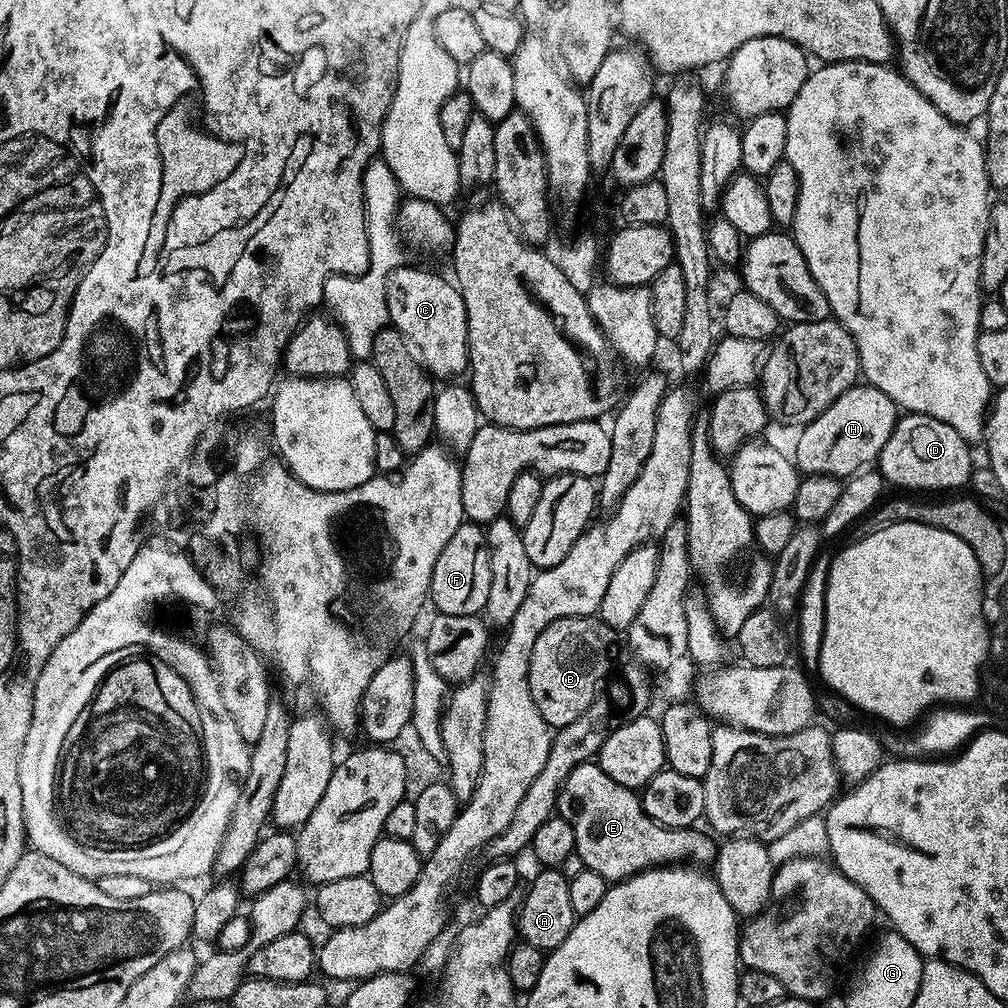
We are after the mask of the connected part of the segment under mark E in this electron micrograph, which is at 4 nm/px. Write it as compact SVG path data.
M596 762L580 764L574 770L570 770L570 778L566 778L566 782L560 787L560 797L556 807L558 815L566 818L570 826L574 826L575 851L582 858L584 867L594 870L594 874L602 874L602 878L610 882L627 880L639 872L647 872L649 868L680 866L685 862L691 862L696 866L708 866L716 859L718 844L717 841L711 840L713 837L707 831L699 832L701 829L696 826L667 828L654 822L654 818L646 814L643 799L633 789L614 782L614 778L610 778L610 774L602 771Z

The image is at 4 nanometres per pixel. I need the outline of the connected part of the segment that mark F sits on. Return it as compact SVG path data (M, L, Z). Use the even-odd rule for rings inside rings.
M465 522L454 530L450 542L438 554L430 578L430 604L442 615L474 615L485 611L490 591L490 554L487 548L487 534L479 524Z

